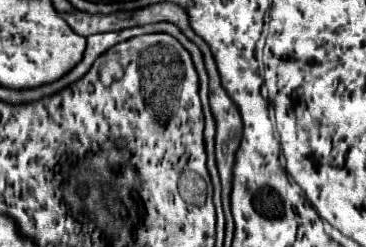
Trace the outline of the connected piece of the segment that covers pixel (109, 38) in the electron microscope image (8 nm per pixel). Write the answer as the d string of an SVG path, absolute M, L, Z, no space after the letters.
M143 24L143 26L137 26L137 28L125 28L125 30L119 30L119 32L101 32L101 34L93 34L93 36L87 36L87 48L85 48L85 56L81 60L81 64L77 64L77 68L73 68L73 72L69 72L69 76L73 76L71 80L67 82L75 82L79 80L89 68L91 64L95 62L95 58L99 54L103 54L107 48L115 46L117 42L123 42L123 40L129 40L137 34L149 34L151 28L149 24Z

